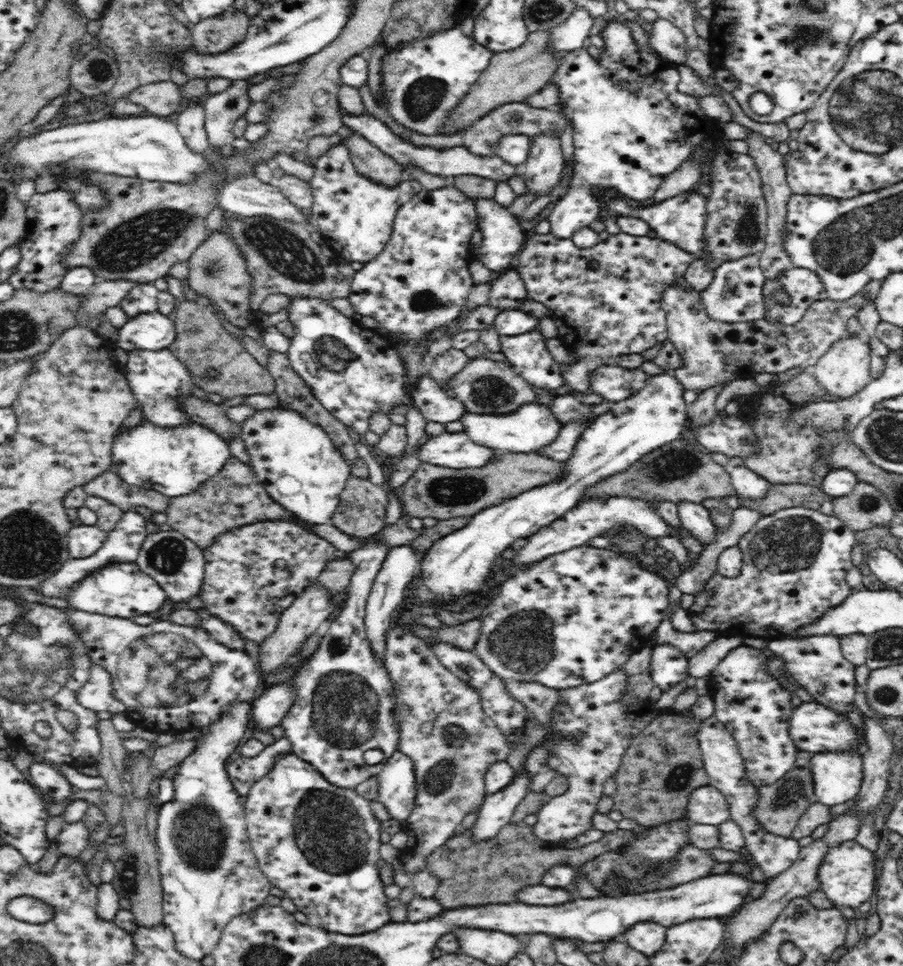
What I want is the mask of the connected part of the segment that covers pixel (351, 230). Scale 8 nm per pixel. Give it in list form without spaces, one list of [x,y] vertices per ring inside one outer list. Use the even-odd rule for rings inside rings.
[[[343,142],[332,146],[328,152],[318,157],[314,168],[315,174],[309,183],[313,195],[311,210],[313,220],[317,223],[320,234],[330,250],[340,253],[342,258],[346,258],[349,262],[366,263],[380,255],[391,238],[397,209],[423,189],[415,179],[409,177],[406,177],[399,186],[388,187],[360,175],[352,163],[350,150]]]

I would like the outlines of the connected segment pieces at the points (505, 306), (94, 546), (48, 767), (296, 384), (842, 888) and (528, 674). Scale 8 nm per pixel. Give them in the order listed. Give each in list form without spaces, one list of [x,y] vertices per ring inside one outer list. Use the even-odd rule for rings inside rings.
[[[515,266],[495,275],[495,279],[491,282],[488,302],[495,306],[496,310],[512,310],[520,306],[520,302],[524,302],[525,297],[527,290]]]
[[[75,522],[66,535],[68,552],[72,558],[92,556],[107,540],[107,533],[96,525],[80,525]]]
[[[35,760],[35,763],[30,766],[29,772],[34,786],[38,786],[52,802],[66,800],[73,793],[74,786],[65,779],[66,776],[55,765],[43,760]]]
[[[267,349],[266,351],[268,351],[268,364],[266,364],[266,367],[274,378],[279,406],[288,410],[296,410],[310,422],[321,426],[347,461],[357,459],[359,454],[357,453],[354,441],[350,439],[350,432],[348,432],[347,426],[342,424],[333,414],[330,414],[311,393],[310,388],[304,383],[301,376],[292,368],[287,353],[274,352]]]
[[[855,839],[830,845],[826,858],[818,866],[818,880],[820,888],[826,894],[828,900],[839,908],[852,908],[857,910],[866,900],[875,894],[876,870],[874,865],[874,854],[861,846]]]
[[[582,545],[540,562],[524,566],[514,577],[502,580],[498,596],[482,618],[480,636],[473,652],[500,678],[539,682],[565,689],[600,680],[626,664],[632,654],[650,647],[650,635],[666,616],[671,616],[668,582],[639,567],[629,555]]]

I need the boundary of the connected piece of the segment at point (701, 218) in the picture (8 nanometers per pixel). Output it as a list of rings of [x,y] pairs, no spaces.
[[[690,190],[646,207],[632,208],[624,199],[612,199],[608,204],[605,202],[602,204],[603,208],[611,208],[616,216],[628,216],[643,220],[650,225],[659,240],[674,243],[676,247],[692,254],[696,259],[700,259],[709,257],[704,255],[707,246],[707,243],[704,242],[704,224],[706,224],[706,218],[708,218],[706,200],[707,196],[698,193],[696,190]]]

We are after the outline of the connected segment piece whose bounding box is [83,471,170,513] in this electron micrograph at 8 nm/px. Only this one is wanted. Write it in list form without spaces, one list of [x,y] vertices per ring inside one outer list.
[[[104,471],[83,484],[86,494],[100,496],[121,508],[124,512],[135,506],[146,506],[153,512],[168,508],[170,497],[155,490],[146,490],[124,482],[118,473]]]

